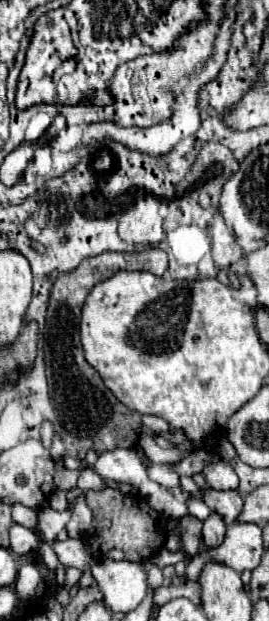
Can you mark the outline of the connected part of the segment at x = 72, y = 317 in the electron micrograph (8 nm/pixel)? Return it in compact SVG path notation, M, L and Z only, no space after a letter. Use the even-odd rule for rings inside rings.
M149 248L145 252L105 252L95 258L87 258L81 266L69 274L61 274L51 290L47 326L45 326L45 364L49 390L53 398L53 408L61 422L61 438L65 442L65 450L73 458L85 458L87 450L107 452L115 448L133 448L139 440L141 414L123 406L113 392L103 384L99 374L91 364L87 364L83 356L83 346L79 340L79 322L81 322L81 306L87 294L99 282L111 278L119 270L145 270L155 276L165 276L167 272L167 254L161 248ZM121 408L121 418L119 418Z

